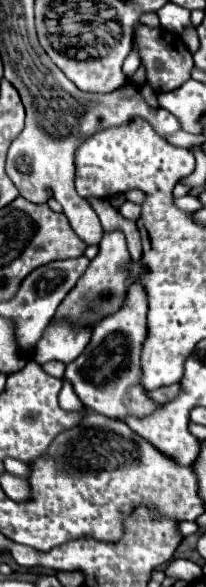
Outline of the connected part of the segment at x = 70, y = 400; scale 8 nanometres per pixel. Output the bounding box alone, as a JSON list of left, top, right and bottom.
[60,381,82,411]

